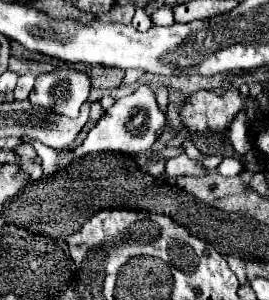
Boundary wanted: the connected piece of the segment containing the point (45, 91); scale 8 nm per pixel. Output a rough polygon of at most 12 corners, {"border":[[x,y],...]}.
{"border":[[76,66],[36,76],[30,102],[78,118],[90,78]]}

